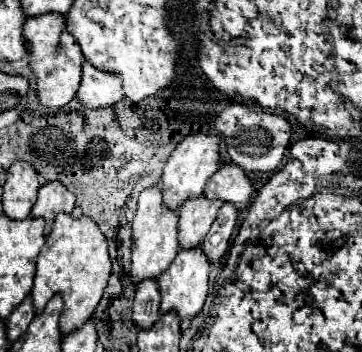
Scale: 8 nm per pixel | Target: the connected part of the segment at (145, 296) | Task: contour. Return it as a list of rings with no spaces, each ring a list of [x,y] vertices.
[[[144,280],[136,288],[136,298],[132,306],[132,322],[138,328],[152,328],[160,318],[160,292],[156,280]]]

